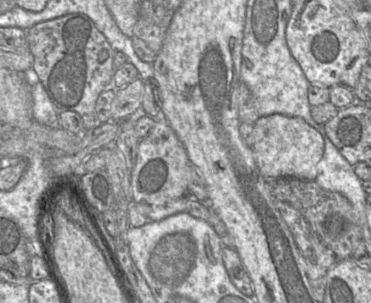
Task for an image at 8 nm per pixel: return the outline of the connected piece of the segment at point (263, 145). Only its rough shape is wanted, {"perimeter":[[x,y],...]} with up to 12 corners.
{"perimeter":[[260,116],[252,151],[266,179],[314,181],[321,134],[302,118]]}

